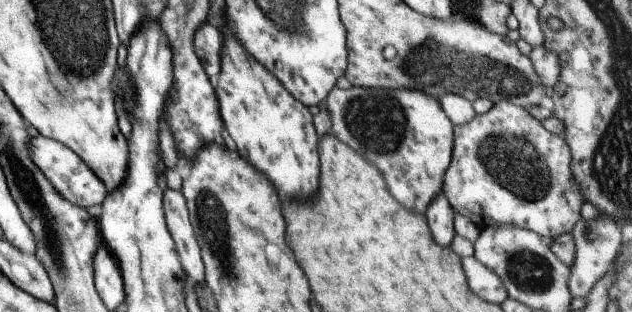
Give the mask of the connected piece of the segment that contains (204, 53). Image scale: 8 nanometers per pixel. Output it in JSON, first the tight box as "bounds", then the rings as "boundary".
{"bounds":[193,22,223,76],"boundary":[[[202,22],[193,35],[193,50],[207,76],[219,73],[223,37],[220,29]]]}

